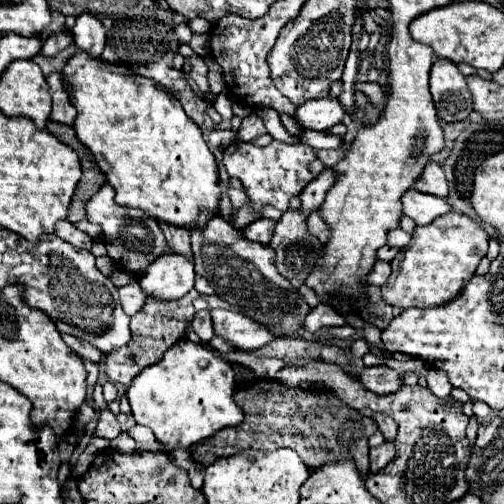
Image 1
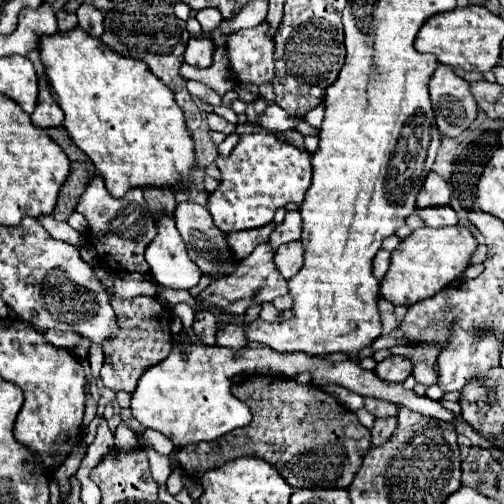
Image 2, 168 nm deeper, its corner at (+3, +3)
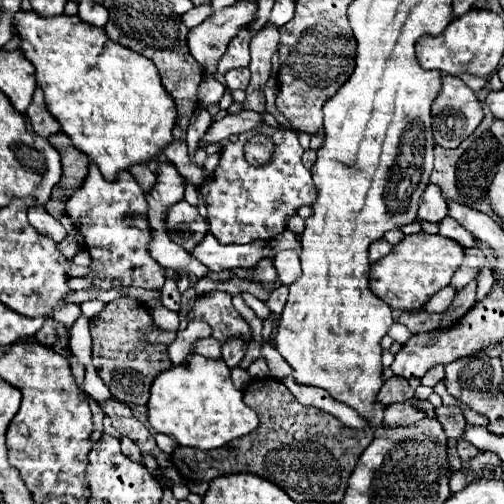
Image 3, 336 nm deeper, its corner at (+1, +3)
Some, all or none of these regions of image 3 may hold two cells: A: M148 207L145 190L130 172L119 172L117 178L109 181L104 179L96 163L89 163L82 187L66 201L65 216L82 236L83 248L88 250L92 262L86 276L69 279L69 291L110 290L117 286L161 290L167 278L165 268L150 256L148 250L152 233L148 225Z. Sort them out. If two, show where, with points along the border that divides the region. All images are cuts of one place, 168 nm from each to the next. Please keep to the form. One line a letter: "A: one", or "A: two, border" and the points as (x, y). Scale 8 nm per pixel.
A: one

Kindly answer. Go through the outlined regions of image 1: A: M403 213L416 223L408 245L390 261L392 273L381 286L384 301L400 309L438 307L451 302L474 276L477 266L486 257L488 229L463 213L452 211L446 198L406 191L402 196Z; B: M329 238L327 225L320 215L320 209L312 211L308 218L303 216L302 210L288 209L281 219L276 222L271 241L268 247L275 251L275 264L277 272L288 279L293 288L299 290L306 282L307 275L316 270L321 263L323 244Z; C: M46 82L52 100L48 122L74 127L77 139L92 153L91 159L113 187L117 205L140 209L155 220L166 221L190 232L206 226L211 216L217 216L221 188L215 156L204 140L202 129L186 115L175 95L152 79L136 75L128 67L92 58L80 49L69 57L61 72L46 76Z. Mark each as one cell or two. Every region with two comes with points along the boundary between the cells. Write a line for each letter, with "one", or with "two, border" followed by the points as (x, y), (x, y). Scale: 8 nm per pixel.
A: two, border (451, 211), (442, 214), (431, 222), (417, 226)
B: two, border (308, 218), (306, 230), (322, 244)
C: two, border (61, 72), (63, 85), (76, 111), (72, 125)

